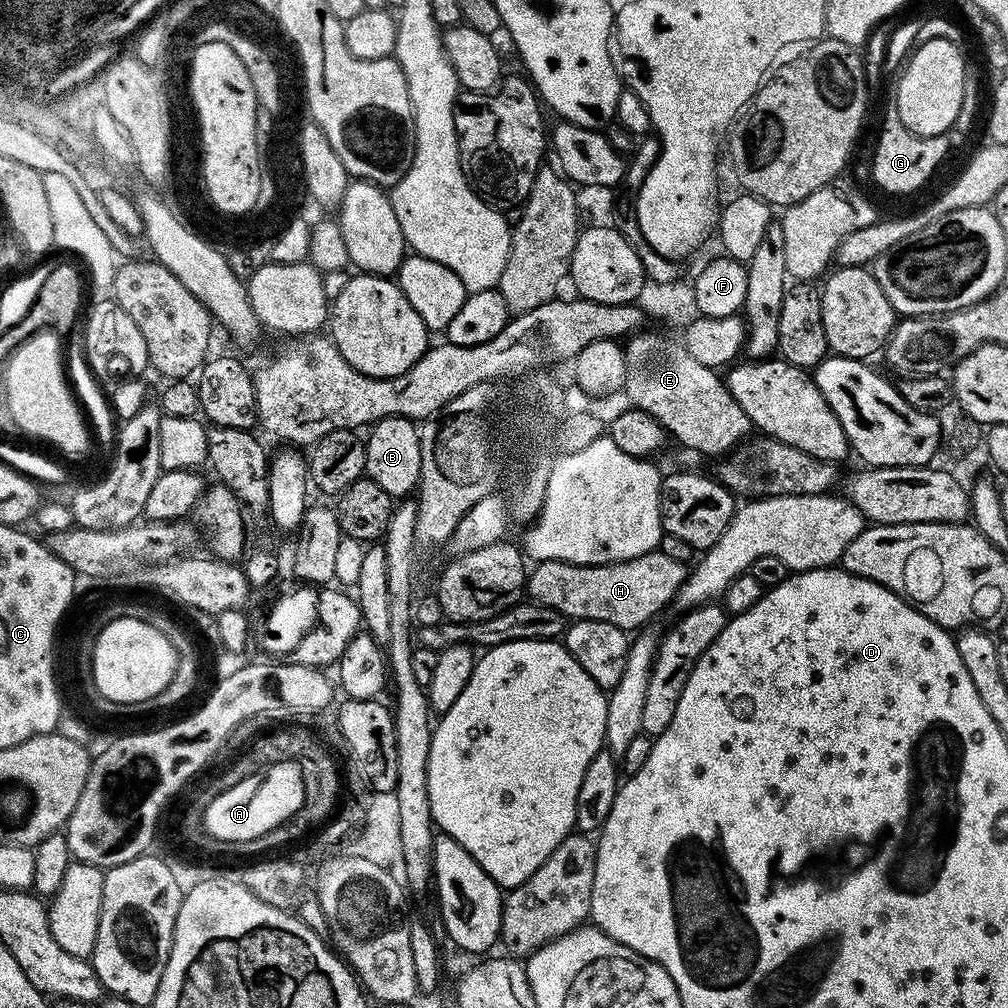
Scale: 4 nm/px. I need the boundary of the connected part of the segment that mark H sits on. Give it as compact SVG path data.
M659 550L647 552L638 558L630 558L613 564L571 564L565 560L542 560L528 573L526 592L535 603L558 610L569 621L591 618L594 622L610 622L610 626L629 626L643 618L644 612L660 612L676 599L682 582L690 571L688 564L677 562Z

